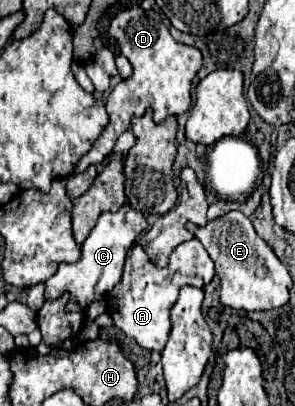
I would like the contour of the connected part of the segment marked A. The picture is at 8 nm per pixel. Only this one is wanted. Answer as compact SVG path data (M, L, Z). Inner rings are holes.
M192 238L178 245L170 256L170 266L168 268L158 268L154 266L148 258L146 252L134 244L128 250L126 266L122 280L114 286L114 290L106 296L106 306L112 314L114 324L132 340L136 340L142 348L146 350L162 350L168 342L170 334L170 308L174 306L178 298L178 290L182 286L196 286L204 288L215 276L214 264L200 244L200 240ZM196 270L196 274L190 274Z

